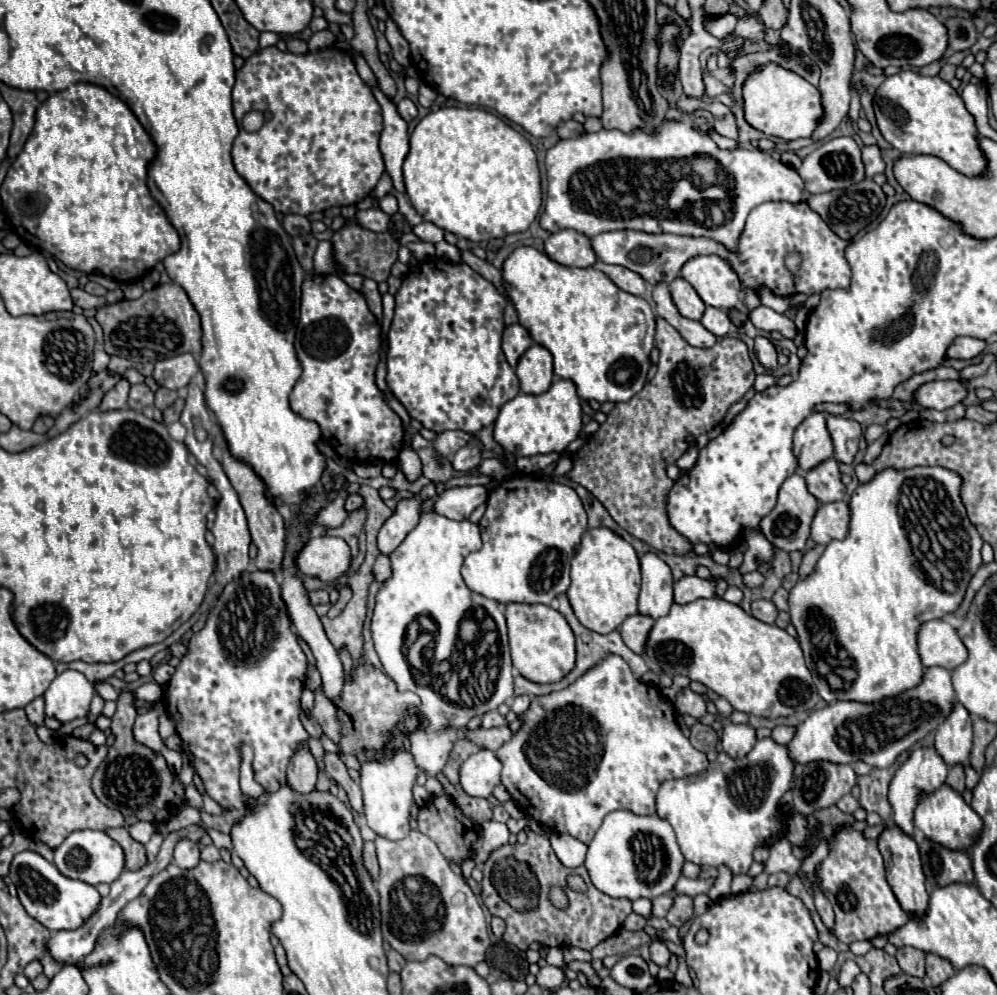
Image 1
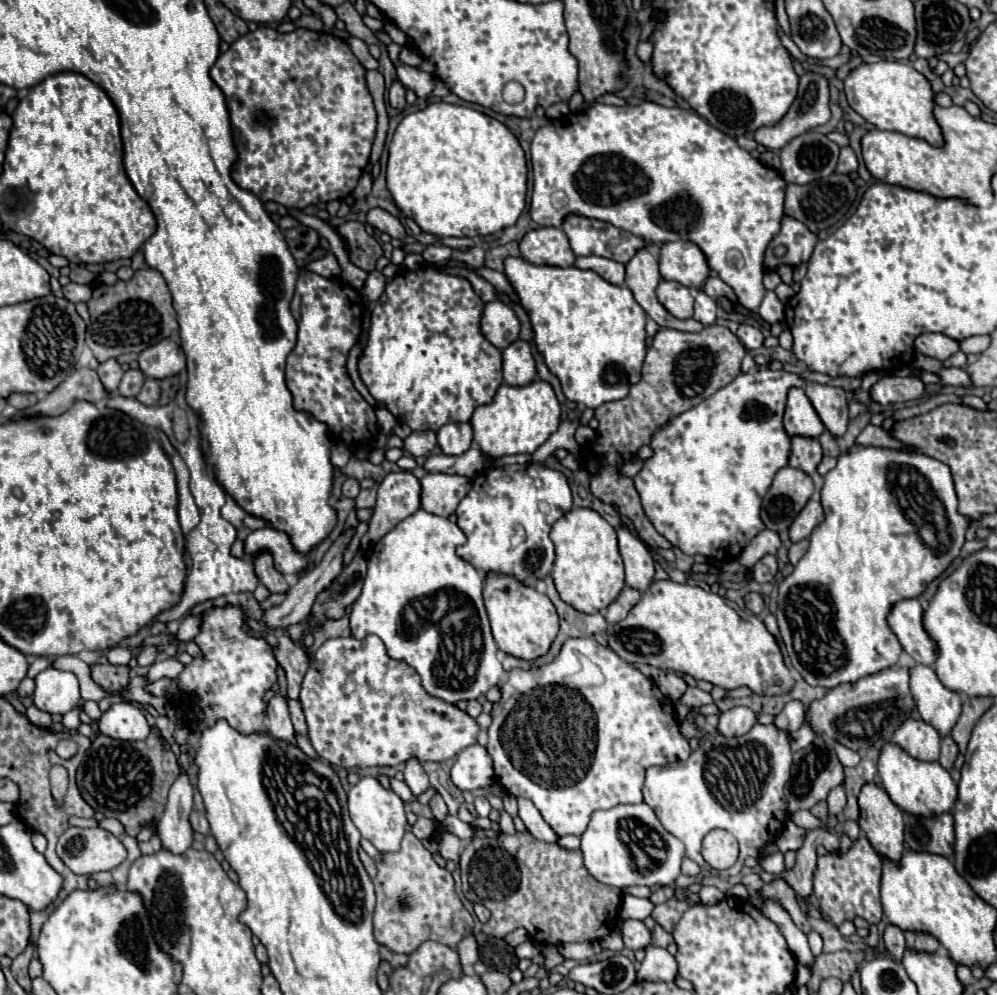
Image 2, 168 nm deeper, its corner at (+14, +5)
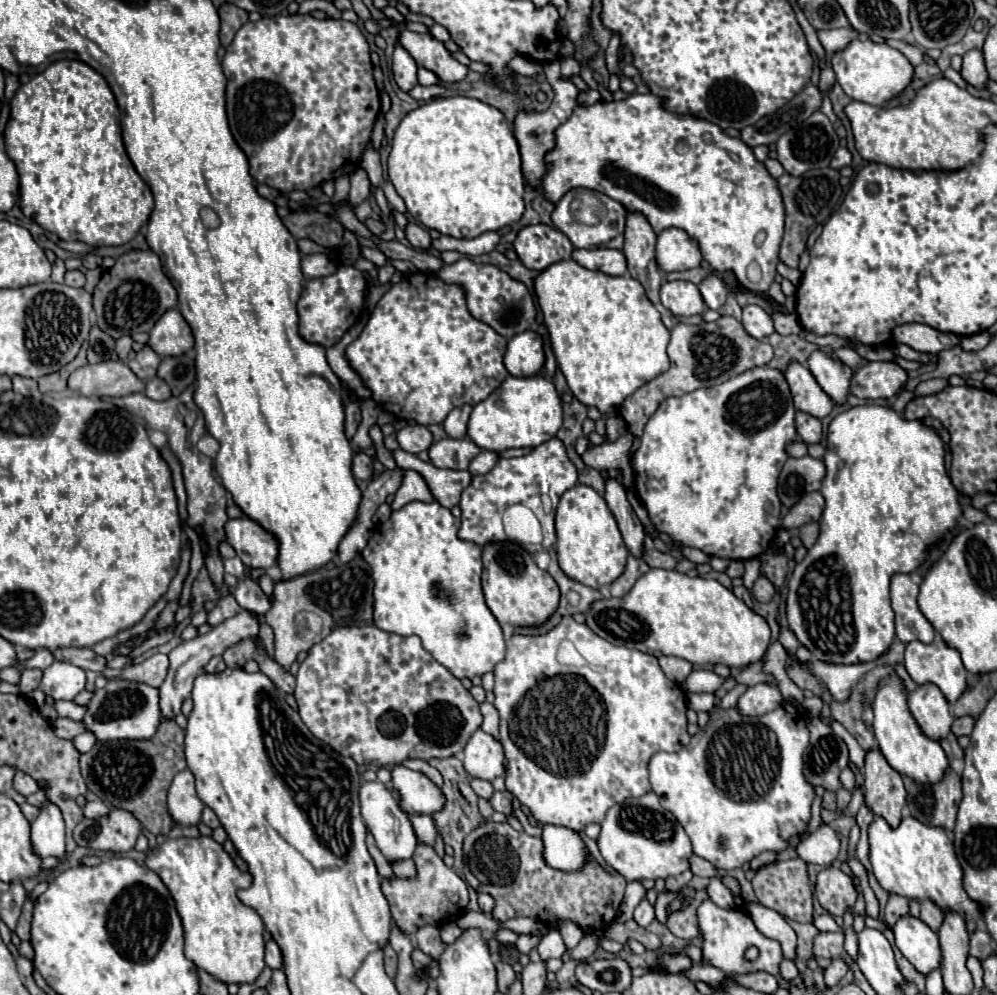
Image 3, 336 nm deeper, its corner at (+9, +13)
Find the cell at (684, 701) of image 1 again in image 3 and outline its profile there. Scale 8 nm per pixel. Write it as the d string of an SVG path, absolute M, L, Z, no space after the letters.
M660 657L660 667L666 673L666 677L672 679L674 683L682 683L694 669L690 661L678 659L678 657Z

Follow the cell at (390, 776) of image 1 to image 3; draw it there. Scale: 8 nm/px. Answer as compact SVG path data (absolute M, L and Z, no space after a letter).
M368 781L368 783L364 783L360 787L360 809L362 809L362 815L364 815L366 827L374 835L378 849L382 851L382 855L388 859L390 865L412 857L412 853L416 849L416 835L414 835L414 829L410 825L410 819L398 807L396 797L382 783L378 783L378 781L370 783Z

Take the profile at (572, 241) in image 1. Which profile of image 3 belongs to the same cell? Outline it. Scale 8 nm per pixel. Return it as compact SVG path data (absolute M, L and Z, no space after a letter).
M542 223L524 227L514 241L514 251L520 263L534 271L544 271L552 263L570 259L572 249L574 247L566 235Z

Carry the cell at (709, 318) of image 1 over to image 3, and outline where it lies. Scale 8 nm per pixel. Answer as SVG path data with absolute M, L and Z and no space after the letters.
M708 275L700 285L698 285L702 297L704 297L704 303L710 307L710 309L720 309L728 297L728 289L724 285L724 281L718 277L718 275Z

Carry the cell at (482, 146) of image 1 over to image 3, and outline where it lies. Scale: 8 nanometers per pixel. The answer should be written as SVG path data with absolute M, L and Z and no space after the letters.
M448 97L434 99L410 111L398 125L388 157L390 181L396 193L404 199L408 215L426 229L442 235L472 239L486 231L498 231L504 225L516 223L524 213L524 175L520 169L518 143L504 115L478 99Z

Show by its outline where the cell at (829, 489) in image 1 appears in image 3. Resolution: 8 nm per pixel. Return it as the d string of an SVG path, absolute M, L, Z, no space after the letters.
M796 411L796 429L798 435L806 441L806 443L818 443L822 437L822 423L818 417L808 415L804 411Z

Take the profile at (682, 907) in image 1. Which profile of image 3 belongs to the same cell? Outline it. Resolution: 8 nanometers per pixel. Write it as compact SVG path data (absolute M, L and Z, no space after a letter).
M698 891L694 901L684 909L684 911L674 911L668 915L668 929L672 929L672 933L680 939L686 939L686 941L692 941L696 937L700 937L702 933L698 931L698 919L696 919L696 909L698 909L698 903L706 901L708 899L708 893L706 891Z

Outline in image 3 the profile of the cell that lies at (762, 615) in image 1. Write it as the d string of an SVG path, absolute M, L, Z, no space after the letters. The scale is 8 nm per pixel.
M760 575L756 581L754 581L754 587L752 587L752 595L760 601L760 603L768 603L768 601L772 601L772 597L774 597L774 593L776 593L776 589L774 589L774 585L764 577L764 575Z

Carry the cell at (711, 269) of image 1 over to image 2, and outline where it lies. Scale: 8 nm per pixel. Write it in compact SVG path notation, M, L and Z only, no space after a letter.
M689 241L665 243L659 251L661 277L677 281L689 289L701 289L701 283L709 279L709 265L705 263L705 253Z

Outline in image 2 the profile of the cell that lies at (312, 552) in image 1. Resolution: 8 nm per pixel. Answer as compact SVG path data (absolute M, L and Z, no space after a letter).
M273 527L253 531L245 541L245 553L257 555L261 551L269 551L275 559L275 569L283 575L299 575L307 569L311 553L299 553L289 535L277 531Z

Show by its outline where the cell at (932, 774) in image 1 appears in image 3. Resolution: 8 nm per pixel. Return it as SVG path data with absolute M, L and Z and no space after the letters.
M934 683L918 685L910 693L908 703L920 729L928 737L940 741L950 733L950 725L954 721L954 717L950 715L950 703Z

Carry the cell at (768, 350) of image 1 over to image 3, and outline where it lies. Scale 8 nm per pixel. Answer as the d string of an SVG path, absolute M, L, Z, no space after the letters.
M746 305L742 309L742 325L756 339L762 339L774 331L772 317L760 305Z

